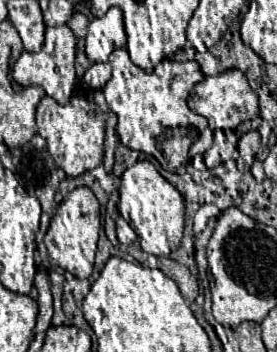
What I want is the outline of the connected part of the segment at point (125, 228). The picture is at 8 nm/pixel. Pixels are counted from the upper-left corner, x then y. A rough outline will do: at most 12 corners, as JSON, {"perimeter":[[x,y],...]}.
{"perimeter":[[121,216],[117,222],[117,238],[123,246],[135,242],[133,230]]}

